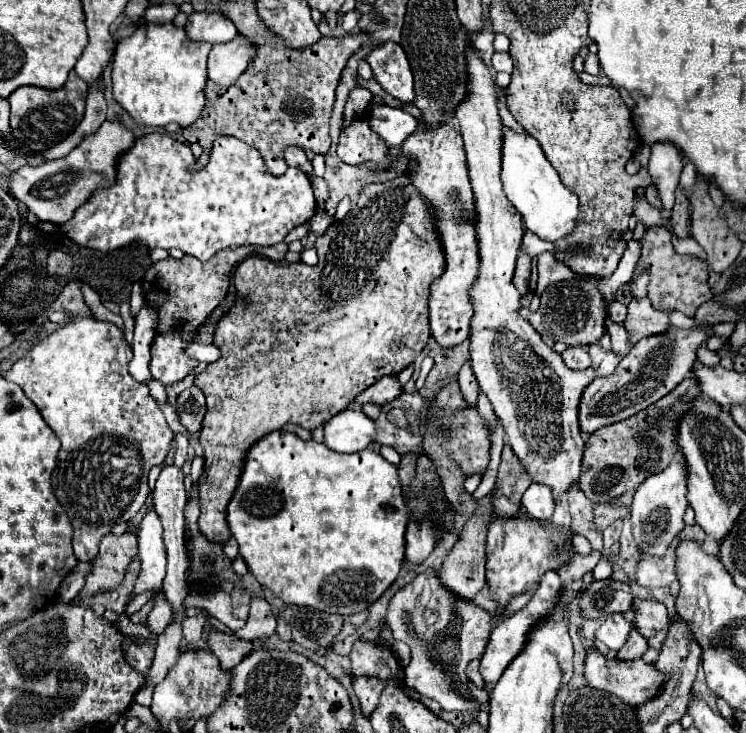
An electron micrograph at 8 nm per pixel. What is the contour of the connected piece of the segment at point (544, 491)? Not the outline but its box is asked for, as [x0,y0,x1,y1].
[523,484,555,520]

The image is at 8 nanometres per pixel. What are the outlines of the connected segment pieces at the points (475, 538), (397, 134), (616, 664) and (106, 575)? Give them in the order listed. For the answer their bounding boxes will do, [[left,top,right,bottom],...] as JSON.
[[439,490,495,600],[369,106,419,146],[585,652,665,706],[77,532,137,600]]

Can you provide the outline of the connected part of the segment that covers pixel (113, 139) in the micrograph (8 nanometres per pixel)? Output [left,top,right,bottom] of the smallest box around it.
[9,120,135,226]

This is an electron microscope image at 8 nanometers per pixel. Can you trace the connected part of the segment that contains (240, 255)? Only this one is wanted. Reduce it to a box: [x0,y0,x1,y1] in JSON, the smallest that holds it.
[143,242,287,386]

